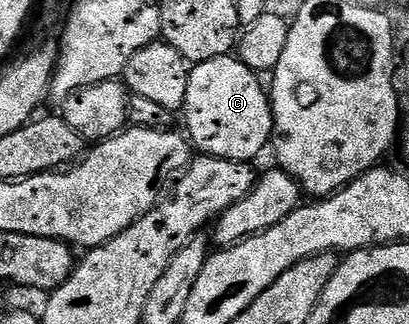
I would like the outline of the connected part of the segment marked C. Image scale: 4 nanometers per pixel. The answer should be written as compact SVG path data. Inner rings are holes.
M236 56L213 58L191 69L184 107L185 133L205 157L253 163L254 157L271 145L274 107L270 105L267 87L258 78L261 77Z

